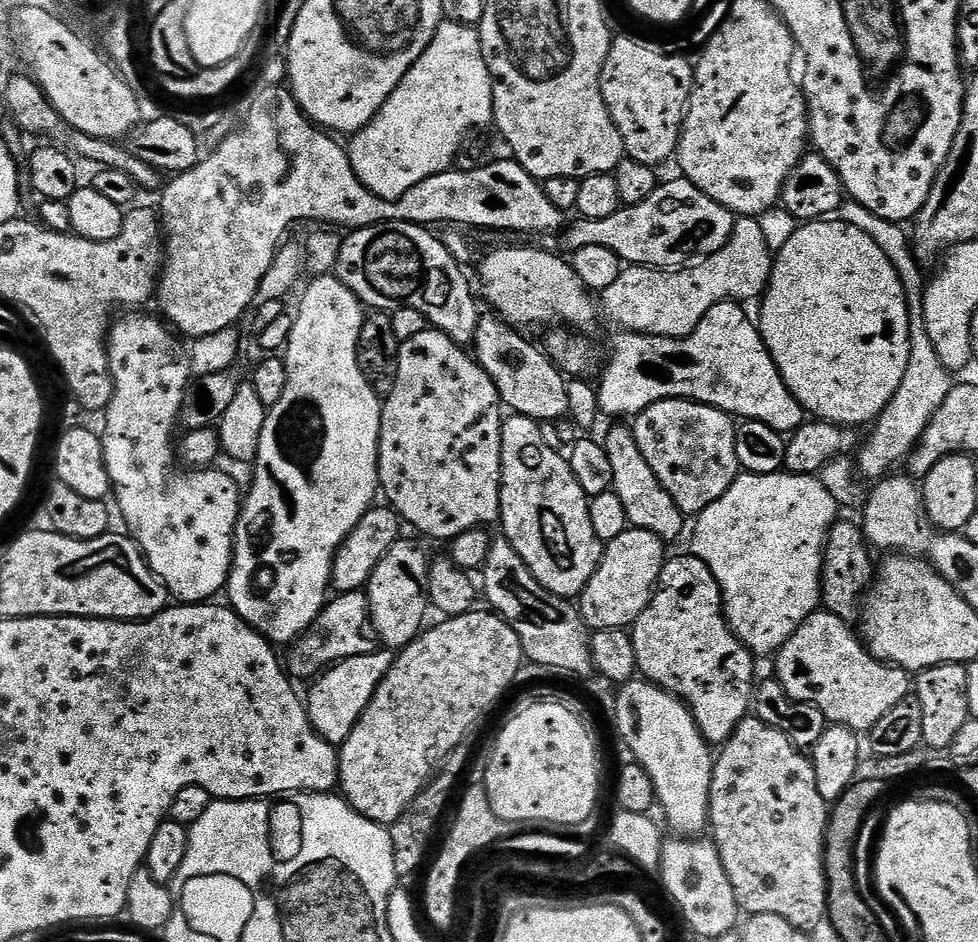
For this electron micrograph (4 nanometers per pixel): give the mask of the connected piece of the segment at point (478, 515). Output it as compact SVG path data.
M429 330L418 334L415 338L403 341L398 358L398 374L394 386L388 396L383 397L380 410L380 487L397 516L405 525L413 524L424 536L433 536L436 540L451 542L455 536L468 532L472 528L484 528L488 524L496 524L500 518L500 463L502 462L502 403L499 392L495 388L490 374L478 364L461 345L456 344L445 332Z

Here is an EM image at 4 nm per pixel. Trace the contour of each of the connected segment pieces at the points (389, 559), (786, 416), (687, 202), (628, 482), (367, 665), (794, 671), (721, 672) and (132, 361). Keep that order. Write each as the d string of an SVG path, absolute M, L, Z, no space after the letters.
M407 538L396 541L388 553L374 566L374 574L368 580L368 609L372 615L372 631L385 649L399 650L416 639L422 631L422 618L428 602L428 569L430 556Z
M723 300L720 304L714 305L704 317L701 318L700 324L689 336L684 339L676 339L674 337L662 336L646 336L642 333L633 331L621 331L620 337L616 340L616 353L612 356L612 361L607 361L606 367L603 369L602 375L599 377L598 383L599 393L599 411L606 417L608 416L629 416L635 418L640 413L645 412L654 402L659 400L694 400L698 404L709 404L712 408L717 408L723 412L728 413L733 418L739 418L741 421L757 420L766 426L770 426L775 432L781 434L791 434L805 423L806 413L804 407L796 401L794 394L786 386L786 382L782 378L782 374L778 370L778 366L772 360L772 355L768 353L768 347L764 345L764 339L760 337L760 329L757 321L752 320L744 313L745 305L734 300Z
M677 178L657 183L646 202L622 206L610 218L576 218L559 234L545 235L542 247L546 252L571 254L582 250L582 246L606 246L625 265L673 270L687 265L691 256L703 258L721 250L731 238L737 219L736 213L714 202L698 186Z
M631 427L610 429L602 436L602 443L606 450L606 458L610 458L610 466L614 469L612 491L618 494L618 498L622 498L622 507L626 509L629 525L650 530L665 542L679 541L680 533L686 525L685 513L672 501L670 494L666 494L662 482L654 478L654 470L646 466L646 458L642 458L642 450L638 450L638 442Z
M373 650L370 654L339 660L311 685L313 688L308 696L306 692L308 717L313 730L323 740L339 746L346 742L346 738L350 738L350 730L354 730L358 718L362 718L370 698L374 698L374 690L378 690L382 678L386 678L393 659L391 651Z
M827 610L810 614L774 654L774 678L794 702L818 706L829 725L840 724L858 734L867 734L882 714L890 714L898 702L910 695L910 676L895 664L885 664L873 656L863 639L852 633L852 627L849 621Z
M691 554L676 556L673 560L672 557L665 559L652 600L630 631L639 675L679 696L692 711L698 730L709 745L722 746L726 743L753 707L757 676L756 668L752 665L752 653L736 637L724 618L724 599L720 597L720 587L714 574L710 574L710 566Z
M124 314L120 321L113 323L108 330L108 370L112 374L112 400L108 403L106 411L103 413L104 432L104 461L106 470L110 474L112 483L111 495L116 496L115 507L118 509L118 516L124 519L127 535L136 541L140 547L140 553L144 555L144 560L150 566L150 570L168 587L169 597L180 604L203 604L225 591L228 576L232 572L232 546L236 538L236 523L240 517L240 505L242 503L242 489L235 484L224 473L213 466L211 468L201 468L199 470L180 470L177 476L172 476L168 480L168 463L174 460L174 437L177 435L180 412L184 408L184 397L188 395L188 385L193 379L192 362L190 352L187 347L179 344L177 333L163 319L155 320L152 316L136 316L140 314Z

